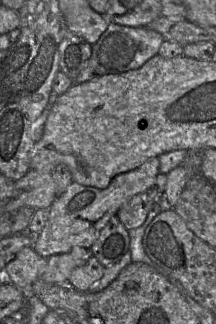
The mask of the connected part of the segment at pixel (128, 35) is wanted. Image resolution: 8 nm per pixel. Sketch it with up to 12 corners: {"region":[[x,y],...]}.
{"region":[[110,22],[92,45],[99,76],[138,69],[163,36]]}

